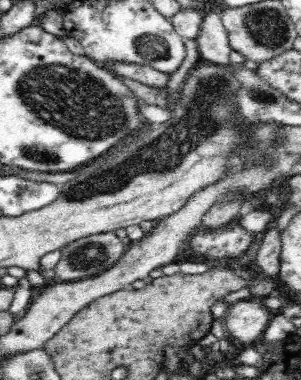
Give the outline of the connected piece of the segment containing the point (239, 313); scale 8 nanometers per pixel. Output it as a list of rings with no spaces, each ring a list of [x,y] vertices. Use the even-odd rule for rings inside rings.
[[[245,299],[231,305],[222,321],[227,337],[250,346],[261,341],[270,323],[270,312],[261,300]]]

